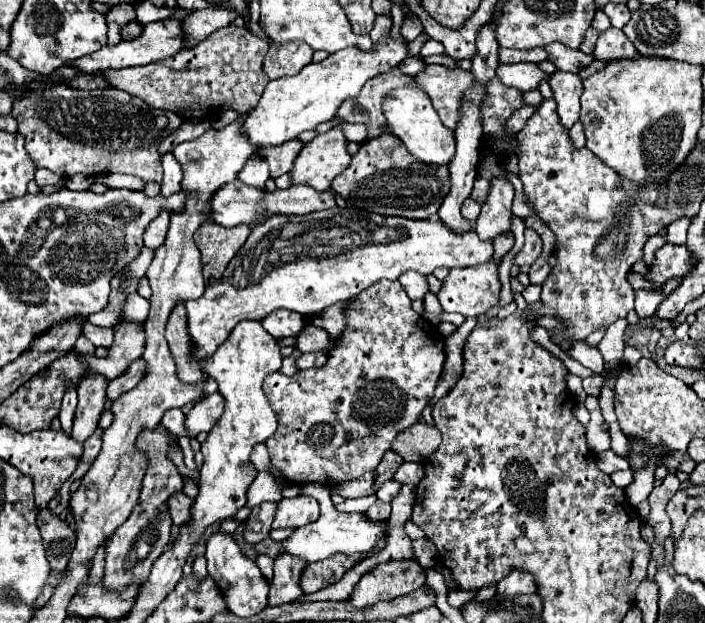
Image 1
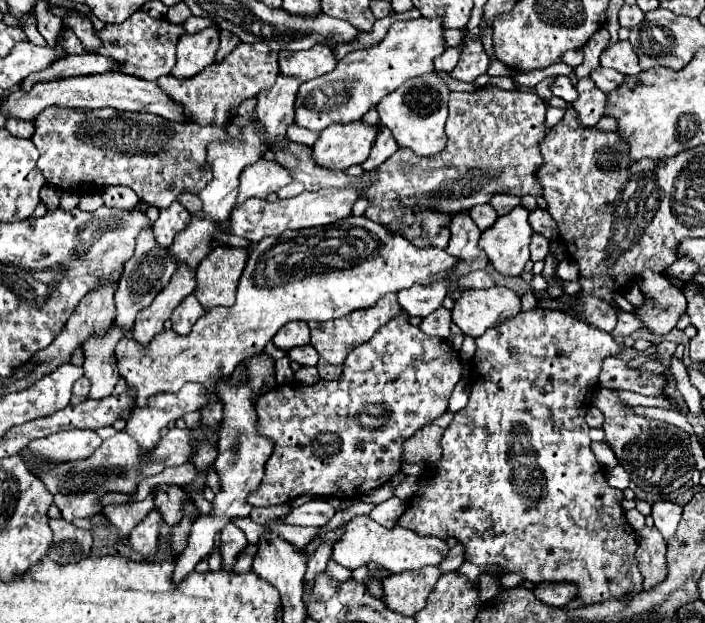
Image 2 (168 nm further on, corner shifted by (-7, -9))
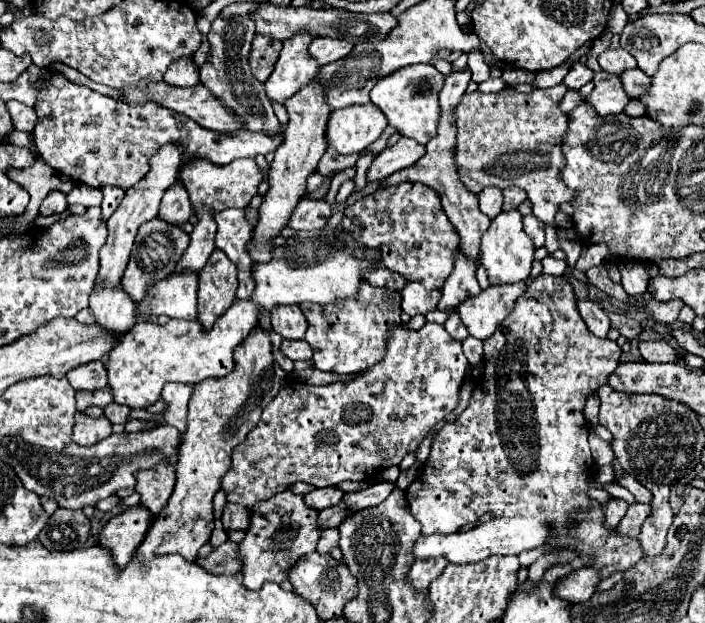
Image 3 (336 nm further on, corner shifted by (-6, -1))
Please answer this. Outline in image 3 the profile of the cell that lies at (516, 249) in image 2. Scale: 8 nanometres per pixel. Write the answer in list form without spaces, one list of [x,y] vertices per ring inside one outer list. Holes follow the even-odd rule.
[[[519,210],[501,212],[493,218],[489,230],[481,236],[481,264],[489,272],[491,284],[513,284],[529,278],[535,246],[523,230],[523,214]]]

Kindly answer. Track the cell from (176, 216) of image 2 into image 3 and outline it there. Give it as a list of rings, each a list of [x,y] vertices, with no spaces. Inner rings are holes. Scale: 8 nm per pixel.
[[[177,182],[169,190],[165,190],[161,206],[159,206],[161,220],[175,224],[175,226],[183,226],[189,222],[191,214],[193,214],[193,206],[191,206],[189,194],[181,182]]]

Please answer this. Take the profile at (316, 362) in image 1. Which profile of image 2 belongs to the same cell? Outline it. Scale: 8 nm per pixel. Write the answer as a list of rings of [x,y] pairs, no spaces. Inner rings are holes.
[[[392,292],[392,294],[386,294],[384,298],[380,298],[380,302],[376,302],[376,306],[364,308],[364,310],[354,310],[352,314],[348,314],[344,318],[336,318],[336,320],[328,320],[328,322],[308,322],[310,332],[312,332],[312,342],[310,344],[320,354],[320,360],[318,360],[320,378],[322,380],[336,380],[336,378],[340,378],[346,356],[356,346],[368,342],[382,324],[390,322],[398,314],[400,314],[400,304],[396,300],[396,294]],[[322,330],[338,330],[338,332],[322,332]]]

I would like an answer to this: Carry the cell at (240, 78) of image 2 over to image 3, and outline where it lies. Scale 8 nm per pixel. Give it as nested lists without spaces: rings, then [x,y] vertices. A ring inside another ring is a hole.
[[[257,34],[253,38],[251,54],[249,54],[249,66],[251,66],[251,74],[259,82],[265,82],[269,78],[273,64],[279,58],[279,50],[281,50],[281,44],[275,38],[261,36],[261,34]]]

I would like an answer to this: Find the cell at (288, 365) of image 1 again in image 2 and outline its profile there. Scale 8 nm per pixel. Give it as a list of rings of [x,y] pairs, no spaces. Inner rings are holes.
[[[302,366],[294,374],[295,380],[304,385],[316,383],[320,377],[315,366]]]

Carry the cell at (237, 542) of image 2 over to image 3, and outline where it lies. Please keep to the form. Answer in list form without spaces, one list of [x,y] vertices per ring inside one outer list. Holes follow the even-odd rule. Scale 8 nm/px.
[[[227,504],[225,510],[223,510],[221,522],[223,522],[227,532],[249,528],[249,510],[239,506],[239,504]]]

